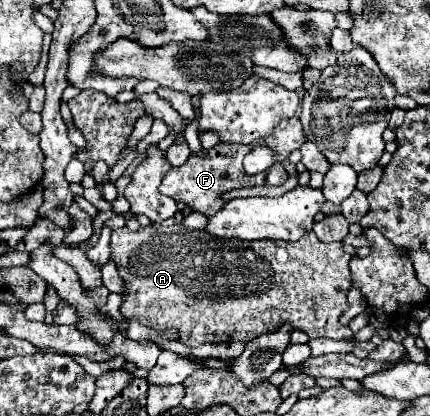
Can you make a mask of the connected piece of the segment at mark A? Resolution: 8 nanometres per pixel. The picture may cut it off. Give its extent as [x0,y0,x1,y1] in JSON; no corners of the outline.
[111,224,353,346]

